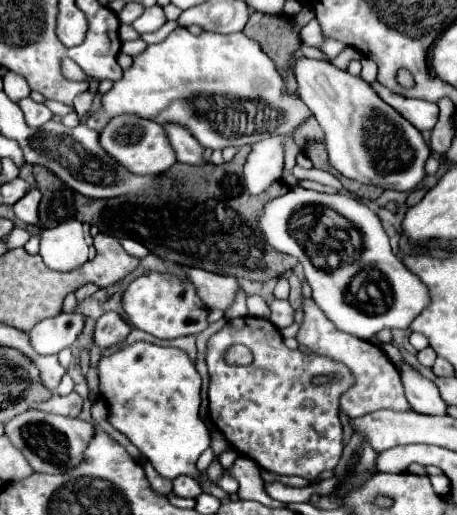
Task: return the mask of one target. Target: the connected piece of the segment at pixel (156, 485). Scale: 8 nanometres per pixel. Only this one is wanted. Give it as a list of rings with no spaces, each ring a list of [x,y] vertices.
[[[140,460],[140,464],[142,464],[144,472],[146,472],[146,478],[148,478],[148,482],[150,482],[150,488],[152,488],[156,494],[160,494],[160,496],[168,496],[168,494],[172,492],[172,480],[162,478],[162,476],[152,468],[152,464],[150,464],[148,460]]]

